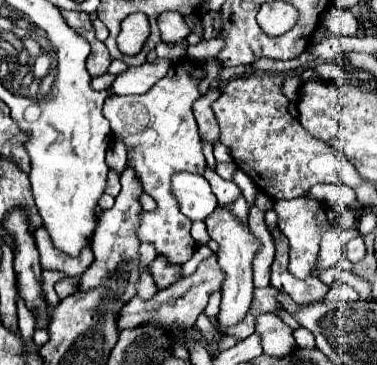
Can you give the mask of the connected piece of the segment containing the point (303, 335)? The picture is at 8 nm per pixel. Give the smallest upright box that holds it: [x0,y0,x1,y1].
[294,327,316,347]

